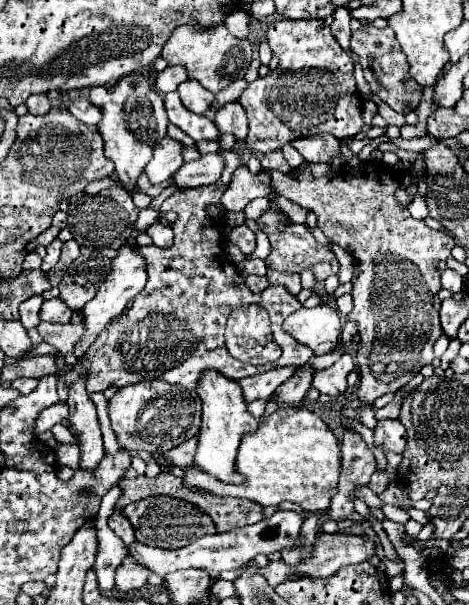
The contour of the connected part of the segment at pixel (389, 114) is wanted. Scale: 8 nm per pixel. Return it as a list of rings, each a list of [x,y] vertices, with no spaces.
[[[373,96],[373,100],[375,100],[377,108],[379,108],[379,114],[383,116],[383,120],[385,120],[389,126],[403,126],[403,124],[405,124],[405,116],[403,116],[403,114],[399,114],[399,112],[395,112],[391,106],[379,102],[377,96]]]

